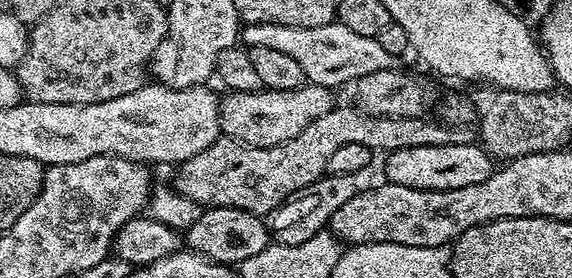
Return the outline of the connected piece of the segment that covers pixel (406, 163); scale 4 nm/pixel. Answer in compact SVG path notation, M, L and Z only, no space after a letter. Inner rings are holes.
M467 142L466 144L438 144L422 148L398 148L387 155L384 162L384 178L394 184L402 184L406 188L422 188L423 190L449 190L450 188L466 188L469 184L482 184L482 180L490 180L494 169L494 159L483 145Z

